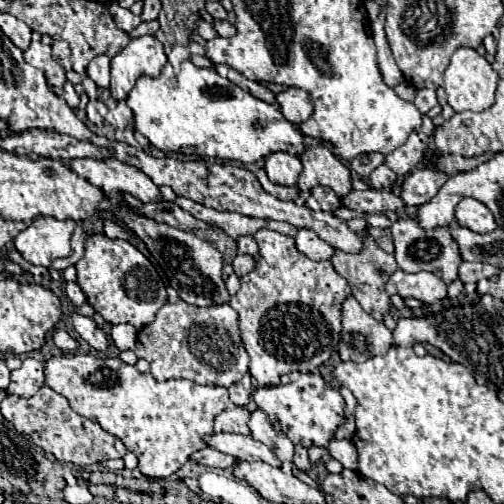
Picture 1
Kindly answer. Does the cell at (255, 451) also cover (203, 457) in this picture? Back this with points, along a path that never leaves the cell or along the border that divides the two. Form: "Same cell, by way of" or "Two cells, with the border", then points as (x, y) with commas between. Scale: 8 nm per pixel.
Two cells, with the border (210, 446), (227, 455), (233, 455), (238, 461)

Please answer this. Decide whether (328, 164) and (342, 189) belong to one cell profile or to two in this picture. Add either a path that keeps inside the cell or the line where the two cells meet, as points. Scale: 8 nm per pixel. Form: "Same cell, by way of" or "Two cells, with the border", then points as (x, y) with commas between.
Same cell, by way of (332, 178)

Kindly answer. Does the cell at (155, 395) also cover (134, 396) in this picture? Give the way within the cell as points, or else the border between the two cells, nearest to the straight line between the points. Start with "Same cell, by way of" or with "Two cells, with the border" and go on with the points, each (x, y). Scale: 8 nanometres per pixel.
Same cell, by way of (144, 394)

